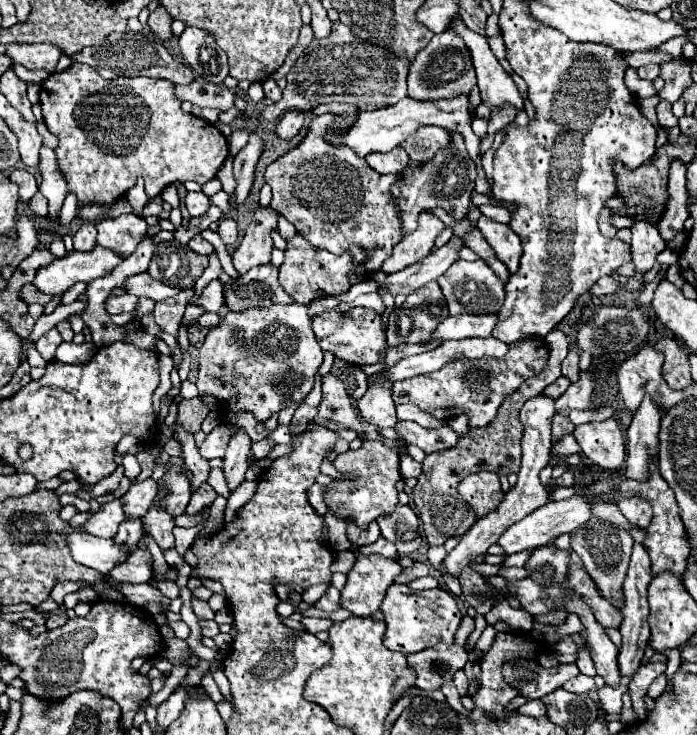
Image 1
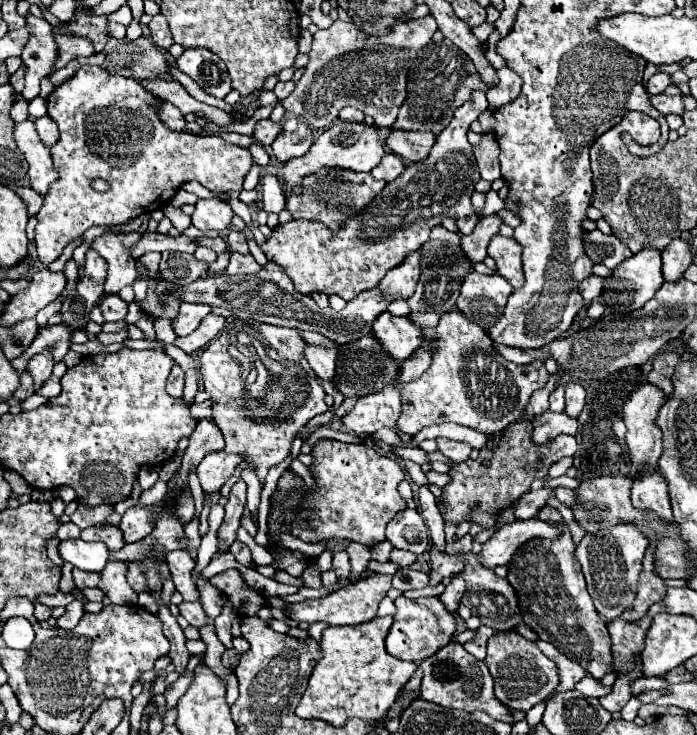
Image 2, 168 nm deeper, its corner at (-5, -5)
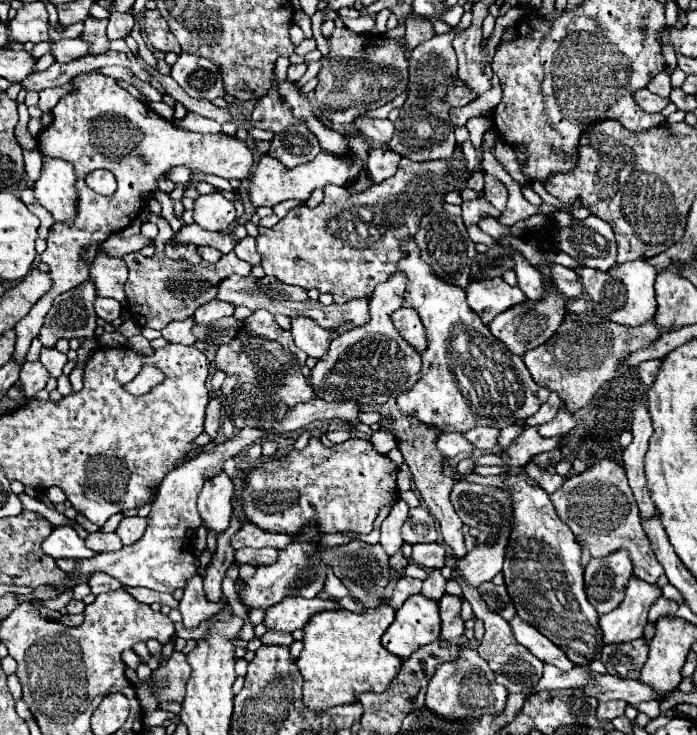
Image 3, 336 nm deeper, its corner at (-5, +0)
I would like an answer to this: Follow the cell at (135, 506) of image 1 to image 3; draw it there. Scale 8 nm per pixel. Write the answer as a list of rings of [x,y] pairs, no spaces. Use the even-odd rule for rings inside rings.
[[[133,516],[133,518],[123,518],[115,532],[117,532],[119,538],[123,540],[123,544],[133,544],[135,540],[139,540],[139,538],[143,536],[145,526],[147,526],[147,520],[145,520],[145,518]]]

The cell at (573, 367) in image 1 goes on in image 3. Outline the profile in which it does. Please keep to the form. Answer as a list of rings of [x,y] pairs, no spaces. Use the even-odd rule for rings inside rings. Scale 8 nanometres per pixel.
[[[561,406],[559,412],[557,412],[557,416],[555,416],[549,424],[539,426],[539,432],[541,432],[541,436],[563,436],[563,434],[567,434],[575,424],[577,424],[577,422],[575,422],[573,412],[569,412],[567,406]]]

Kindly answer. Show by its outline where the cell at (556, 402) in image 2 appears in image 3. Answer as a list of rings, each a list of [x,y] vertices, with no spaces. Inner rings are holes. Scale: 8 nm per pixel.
[[[551,392],[549,394],[549,400],[545,402],[545,404],[541,404],[541,408],[531,416],[531,418],[527,418],[527,424],[529,426],[539,426],[539,424],[547,424],[549,420],[553,420],[553,416],[557,414],[557,408],[561,406],[561,398],[555,394],[555,392]]]

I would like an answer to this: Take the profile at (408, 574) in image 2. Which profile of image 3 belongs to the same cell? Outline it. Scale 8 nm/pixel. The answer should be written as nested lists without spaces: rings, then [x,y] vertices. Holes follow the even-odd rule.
[[[399,578],[393,590],[393,598],[391,598],[391,606],[397,610],[403,600],[407,600],[409,596],[421,592],[421,580],[419,578]]]

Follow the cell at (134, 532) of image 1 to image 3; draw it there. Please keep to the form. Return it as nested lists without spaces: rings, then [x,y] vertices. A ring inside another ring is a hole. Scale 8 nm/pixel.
[[[95,572],[89,580],[89,586],[91,586],[91,592],[95,596],[103,594],[103,592],[115,592],[115,590],[127,590],[117,578],[105,574],[105,572]]]

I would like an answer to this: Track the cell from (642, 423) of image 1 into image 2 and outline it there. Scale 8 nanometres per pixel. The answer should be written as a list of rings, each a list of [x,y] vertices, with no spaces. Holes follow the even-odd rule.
[[[659,471],[649,473],[649,475],[641,475],[639,479],[633,481],[631,501],[633,501],[635,509],[655,513],[665,525],[673,523],[667,481],[661,477]]]

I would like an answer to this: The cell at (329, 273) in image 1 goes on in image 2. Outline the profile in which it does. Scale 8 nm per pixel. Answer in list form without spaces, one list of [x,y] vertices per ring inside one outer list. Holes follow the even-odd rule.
[[[473,91],[473,97],[457,109],[453,121],[437,137],[437,145],[433,145],[429,157],[407,165],[401,177],[387,183],[369,203],[369,209],[347,219],[341,233],[335,235],[319,221],[291,219],[289,223],[279,223],[259,249],[289,275],[299,293],[309,295],[323,291],[351,301],[359,293],[377,287],[389,269],[401,265],[409,253],[417,251],[429,239],[431,227],[441,223],[441,217],[457,215],[459,231],[469,235],[477,223],[471,193],[481,177],[471,153],[471,143],[467,141],[467,131],[485,109],[485,93]]]

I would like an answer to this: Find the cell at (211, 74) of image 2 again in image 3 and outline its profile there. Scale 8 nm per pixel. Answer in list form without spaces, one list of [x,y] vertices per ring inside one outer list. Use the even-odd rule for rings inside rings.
[[[183,52],[173,64],[171,76],[191,98],[215,100],[225,96],[221,70],[209,58]]]

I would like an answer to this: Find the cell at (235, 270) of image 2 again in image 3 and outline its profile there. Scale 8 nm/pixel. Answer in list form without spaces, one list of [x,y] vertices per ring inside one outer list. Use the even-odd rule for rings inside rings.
[[[139,252],[127,254],[125,262],[129,266],[129,278],[125,282],[129,312],[139,326],[149,326],[155,330],[163,330],[169,322],[191,316],[199,306],[213,300],[217,292],[217,284],[223,278],[231,274],[249,276],[251,272],[251,264],[239,260],[235,252],[221,256],[217,264],[201,262],[191,266],[187,262],[175,262],[165,254],[153,254],[151,258],[145,258]]]

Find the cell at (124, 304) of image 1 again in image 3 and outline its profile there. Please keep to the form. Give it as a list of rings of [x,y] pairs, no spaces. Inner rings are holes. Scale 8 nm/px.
[[[97,298],[95,300],[95,312],[105,322],[113,322],[121,314],[121,304],[113,298]]]

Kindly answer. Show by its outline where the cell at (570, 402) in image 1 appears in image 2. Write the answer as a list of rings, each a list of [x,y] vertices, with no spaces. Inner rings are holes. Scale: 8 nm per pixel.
[[[547,411],[545,415],[537,417],[537,421],[533,421],[531,441],[533,445],[543,445],[555,439],[557,435],[575,435],[577,429],[579,429],[577,419],[571,419],[565,413]]]

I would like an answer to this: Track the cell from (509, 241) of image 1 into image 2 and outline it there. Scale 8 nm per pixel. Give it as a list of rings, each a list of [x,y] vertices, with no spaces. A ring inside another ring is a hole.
[[[497,235],[489,243],[489,257],[495,259],[499,275],[505,277],[515,289],[521,289],[521,285],[525,283],[521,265],[521,245],[517,245],[515,239]]]

